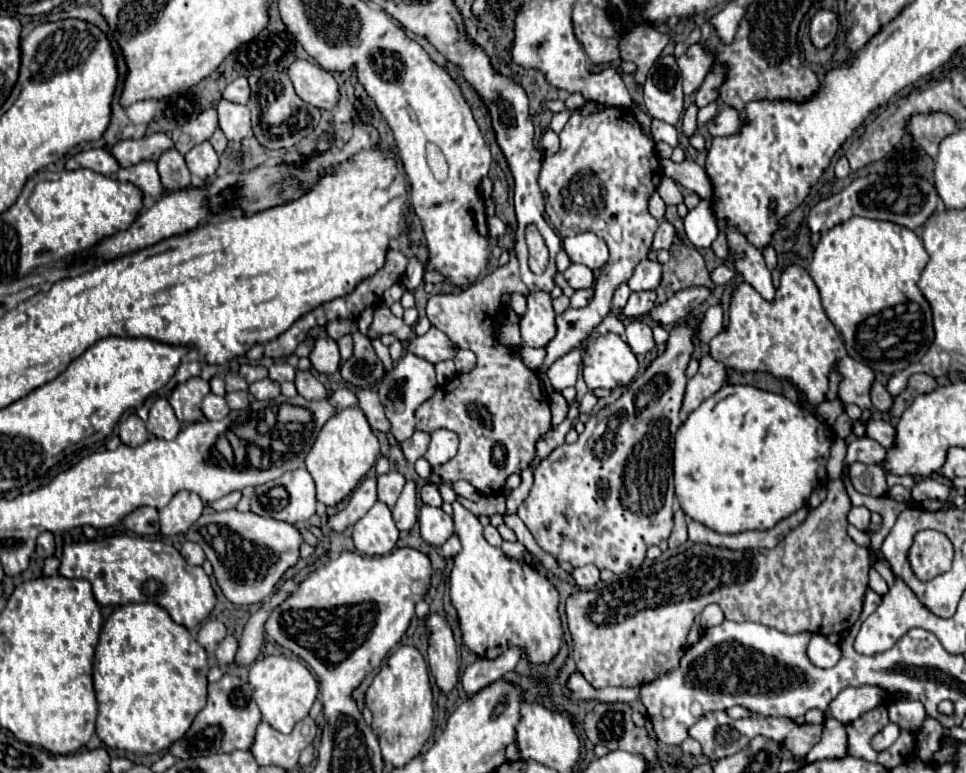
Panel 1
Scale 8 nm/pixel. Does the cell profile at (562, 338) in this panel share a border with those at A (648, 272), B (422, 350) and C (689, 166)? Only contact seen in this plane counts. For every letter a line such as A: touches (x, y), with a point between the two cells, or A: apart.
A: touches (634, 268)
B: apart
C: touches (660, 166)

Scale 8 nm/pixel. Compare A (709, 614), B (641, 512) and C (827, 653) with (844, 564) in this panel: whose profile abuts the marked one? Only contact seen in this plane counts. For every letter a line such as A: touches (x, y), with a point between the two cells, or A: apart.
A: touches (713, 603)
B: touches (629, 570)
C: touches (820, 633)

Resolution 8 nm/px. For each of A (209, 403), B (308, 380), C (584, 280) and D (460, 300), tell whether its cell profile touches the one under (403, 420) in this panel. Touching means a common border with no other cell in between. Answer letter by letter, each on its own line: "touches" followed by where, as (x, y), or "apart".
A: apart
B: apart
C: apart
D: touches (420, 405)

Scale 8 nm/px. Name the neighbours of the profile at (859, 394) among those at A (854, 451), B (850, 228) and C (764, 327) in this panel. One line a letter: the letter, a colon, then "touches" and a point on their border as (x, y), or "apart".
A: apart
B: touches (861, 362)
C: touches (838, 360)

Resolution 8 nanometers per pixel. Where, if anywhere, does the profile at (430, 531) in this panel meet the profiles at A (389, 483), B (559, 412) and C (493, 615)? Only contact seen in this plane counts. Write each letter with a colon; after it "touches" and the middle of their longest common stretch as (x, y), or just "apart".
A: apart
B: apart
C: touches (453, 524)

